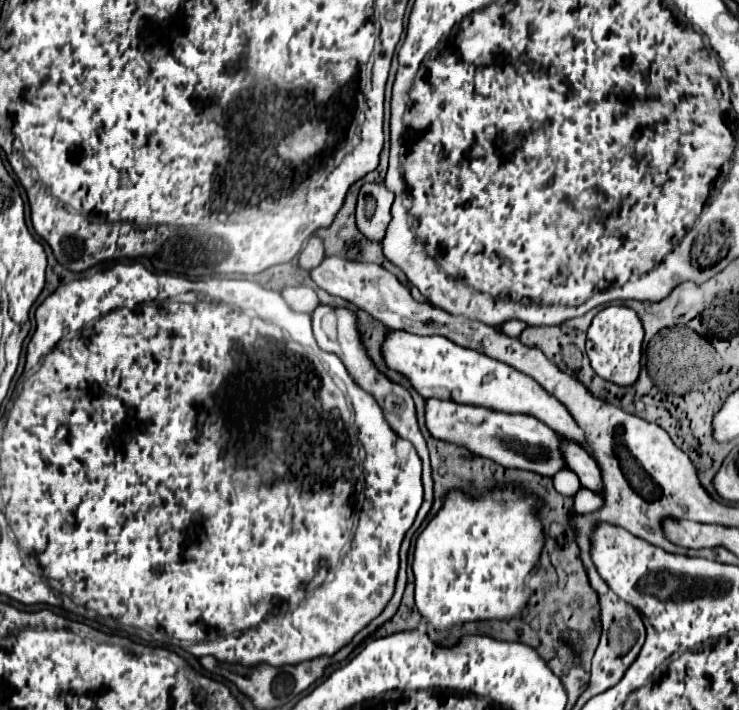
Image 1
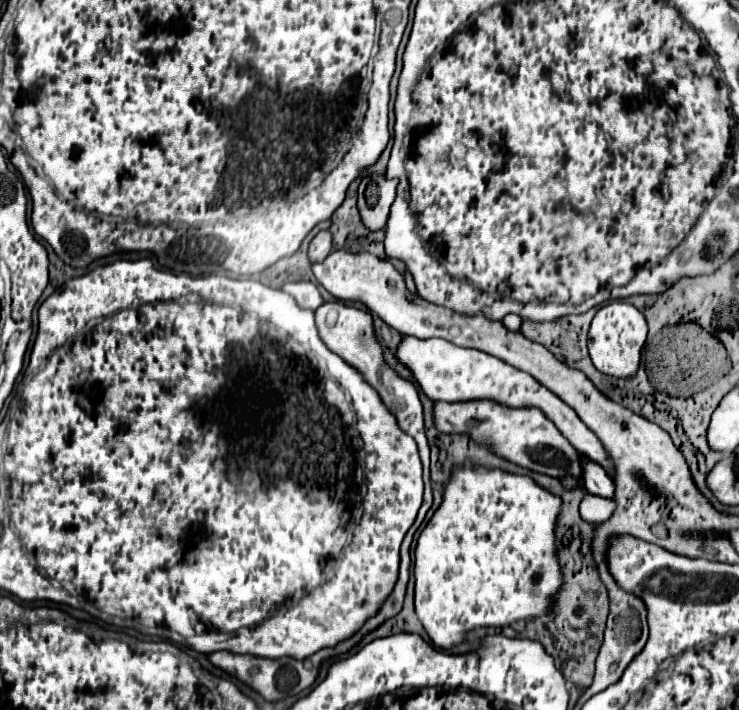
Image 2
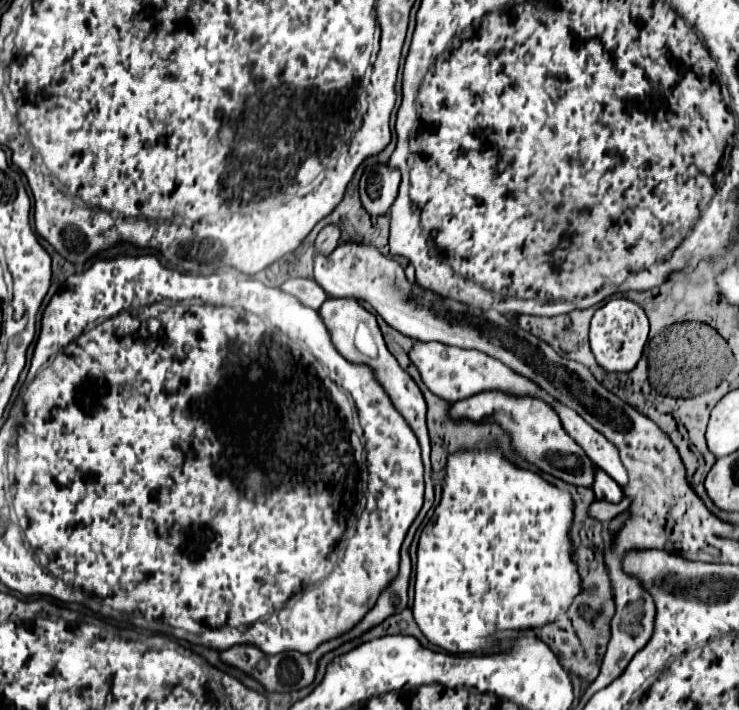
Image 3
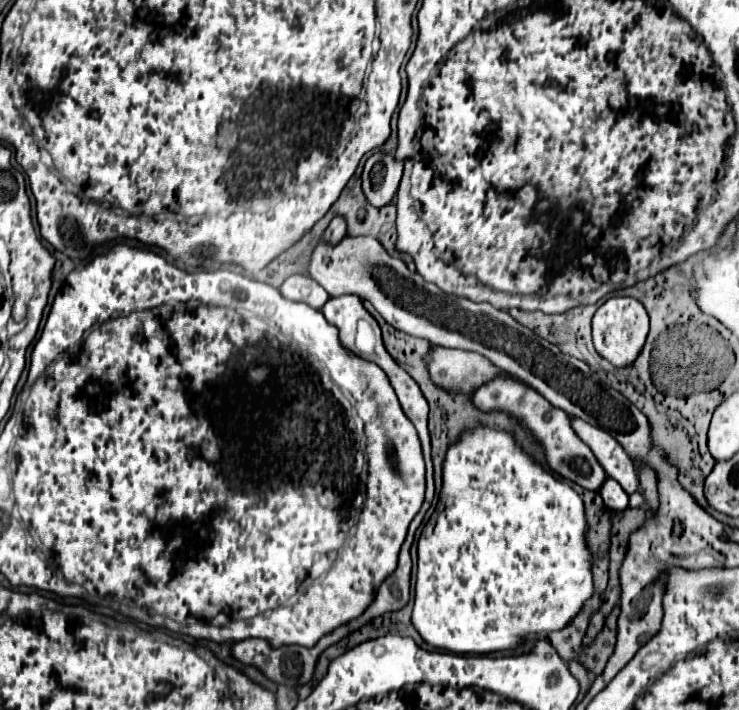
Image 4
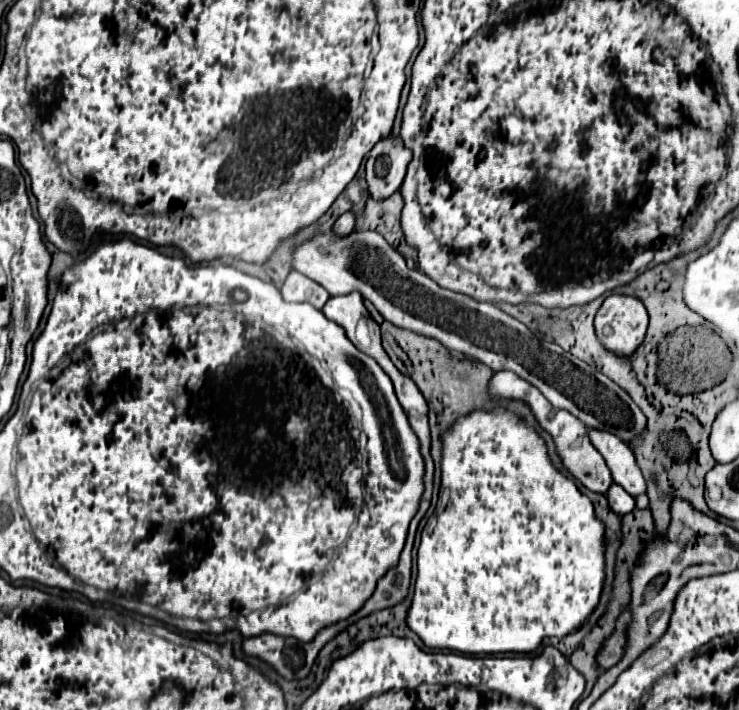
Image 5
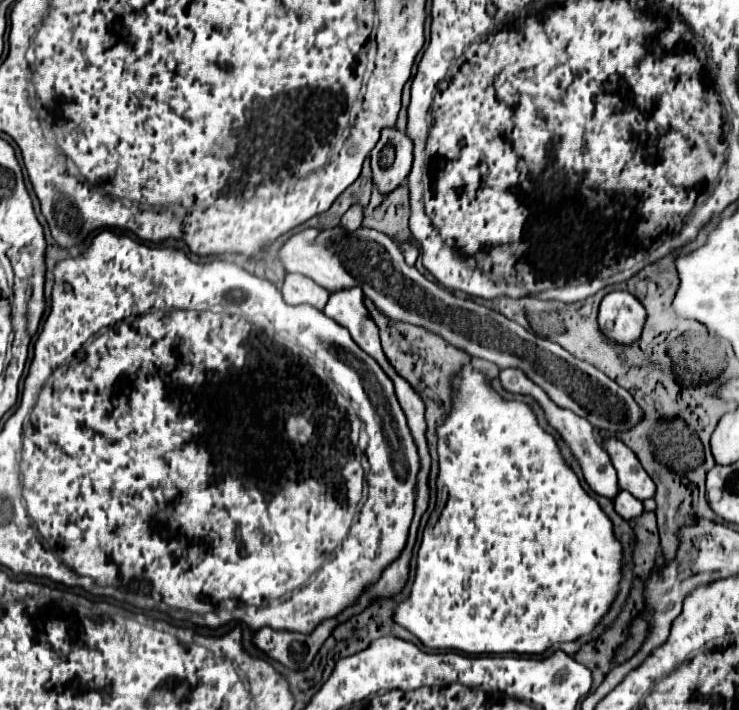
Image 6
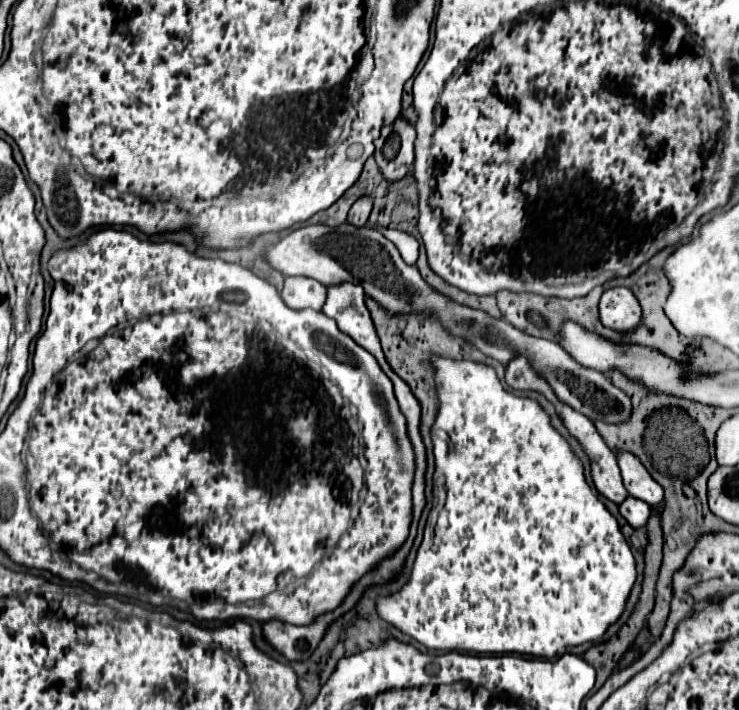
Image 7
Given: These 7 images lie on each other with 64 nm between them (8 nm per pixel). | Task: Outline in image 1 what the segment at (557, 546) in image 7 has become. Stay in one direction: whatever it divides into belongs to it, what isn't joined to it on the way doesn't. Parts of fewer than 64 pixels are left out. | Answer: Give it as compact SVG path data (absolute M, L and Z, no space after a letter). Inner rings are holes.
M500 486L500 492L492 496L480 496L480 500L464 500L464 496L448 496L442 510L418 536L414 551L415 605L420 614L436 630L448 630L456 622L474 622L490 618L512 618L524 610L530 592L522 586L522 580L536 566L542 552L542 524L534 512L538 498L524 492L512 492L512 486Z

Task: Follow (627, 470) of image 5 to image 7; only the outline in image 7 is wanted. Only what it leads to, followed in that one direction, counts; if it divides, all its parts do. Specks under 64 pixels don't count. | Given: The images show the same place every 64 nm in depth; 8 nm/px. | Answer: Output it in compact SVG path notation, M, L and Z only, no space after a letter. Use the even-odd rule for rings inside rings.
M626 450L616 452L616 458L622 474L622 484L628 490L628 494L638 500L644 500L650 506L662 506L662 486L648 474L642 462Z

